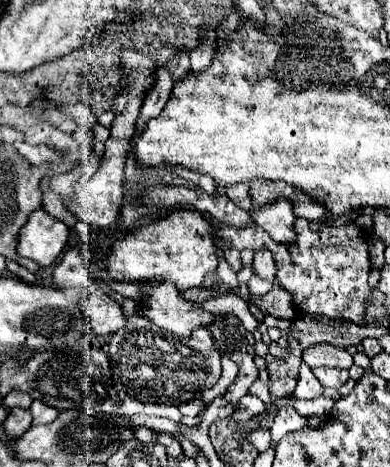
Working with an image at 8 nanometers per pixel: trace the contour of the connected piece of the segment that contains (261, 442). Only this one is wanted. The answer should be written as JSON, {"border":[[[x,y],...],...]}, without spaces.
{"border":[[[259,429],[259,431],[255,431],[255,433],[249,435],[249,441],[251,441],[259,451],[265,451],[265,449],[269,449],[269,445],[271,445],[271,435],[269,435],[269,431]]]}

